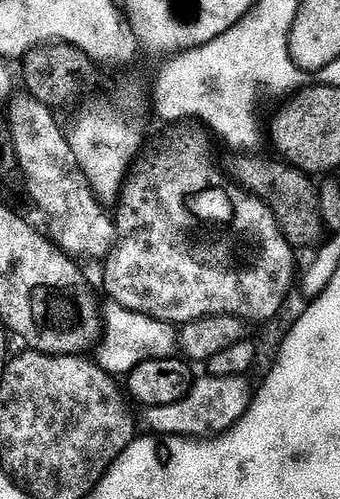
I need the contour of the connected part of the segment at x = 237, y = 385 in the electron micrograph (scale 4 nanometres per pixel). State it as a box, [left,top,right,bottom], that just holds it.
[146,374,253,437]

